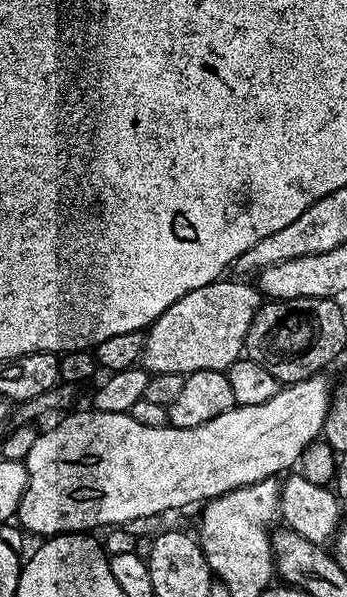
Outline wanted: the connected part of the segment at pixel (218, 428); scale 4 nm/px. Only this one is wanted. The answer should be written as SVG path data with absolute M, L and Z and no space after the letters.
M318 374L306 380L300 380L282 387L281 391L275 394L275 398L262 402L260 406L235 406L231 410L219 414L219 418L211 418L211 422L203 422L203 426L191 426L190 428L143 426L143 422L135 422L135 418L130 416L128 412L107 414L96 410L88 410L89 412L74 411L72 414L58 419L61 421L54 428L49 428L46 432L42 431L31 447L30 453L25 457L23 463L27 470L27 486L25 493L21 496L21 504L16 510L16 519L18 521L21 519L21 524L27 531L41 536L37 538L48 538L67 532L88 533L90 530L97 530L93 528L105 528L108 524L129 524L132 520L141 520L144 516L157 516L160 512L171 511L172 508L185 508L188 504L197 503L197 505L200 505L202 502L214 500L216 496L222 496L236 488L242 488L260 480L280 477L292 469L289 468L292 464L296 465L300 461L309 445L314 443L325 431L325 419L331 403L331 384L329 388L328 382L324 380L325 378L324 375Z

